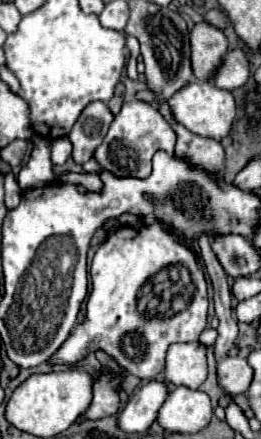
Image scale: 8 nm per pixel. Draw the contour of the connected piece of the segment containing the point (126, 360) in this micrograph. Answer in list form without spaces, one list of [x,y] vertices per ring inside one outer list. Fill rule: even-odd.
[[[162,222],[150,226],[132,228],[122,226],[108,234],[94,254],[92,268],[92,292],[86,304],[84,320],[74,326],[68,340],[58,348],[58,352],[48,360],[48,364],[72,366],[84,360],[90,352],[106,352],[122,370],[136,378],[154,378],[164,370],[164,356],[174,342],[196,342],[206,328],[208,296],[204,270],[196,260],[196,254],[184,246],[184,242]],[[182,264],[190,270],[190,280],[194,284],[192,296],[186,300],[186,316],[174,316],[172,320],[150,320],[138,312],[138,290],[142,284],[154,276],[164,266]],[[146,342],[146,352],[144,352]]]

